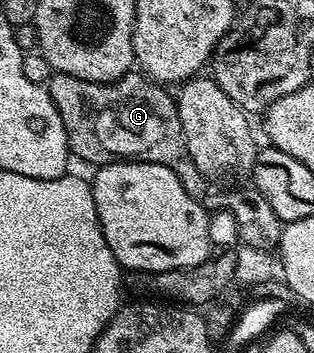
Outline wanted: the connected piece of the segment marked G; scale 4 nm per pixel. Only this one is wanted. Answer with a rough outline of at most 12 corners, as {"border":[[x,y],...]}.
{"border":[[143,72],[51,75],[68,149],[162,164],[207,199],[176,99]]}

